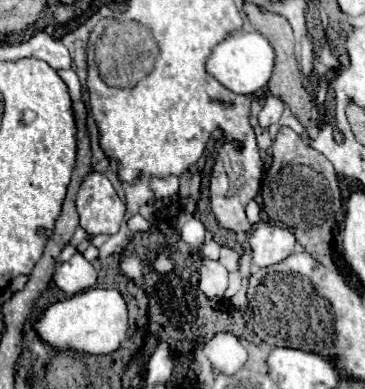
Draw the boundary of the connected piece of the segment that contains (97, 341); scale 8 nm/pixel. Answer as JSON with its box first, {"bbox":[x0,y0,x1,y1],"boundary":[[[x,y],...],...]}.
{"bbox":[34,289,128,355],"boundary":[[[88,289],[76,293],[74,297],[50,305],[38,323],[34,323],[38,335],[54,345],[56,349],[74,349],[82,353],[106,355],[120,347],[126,339],[128,329],[128,311],[122,295],[116,289]]]}

